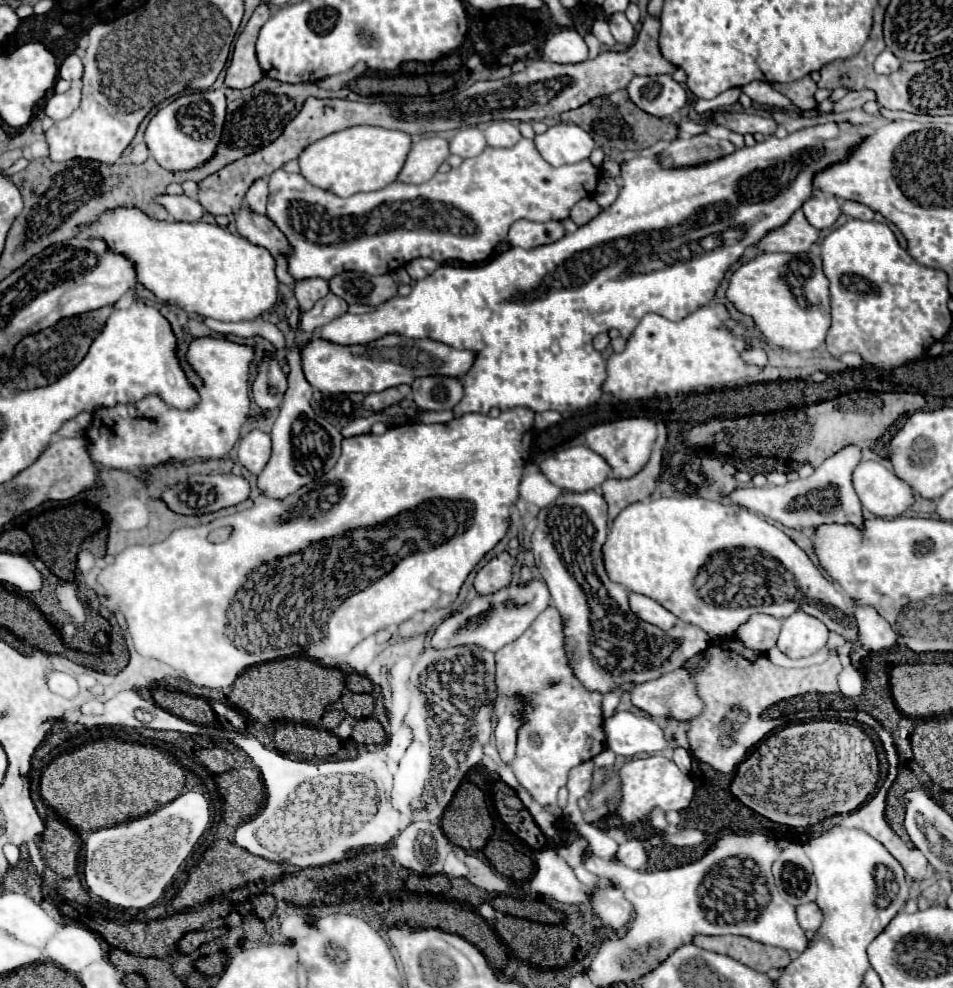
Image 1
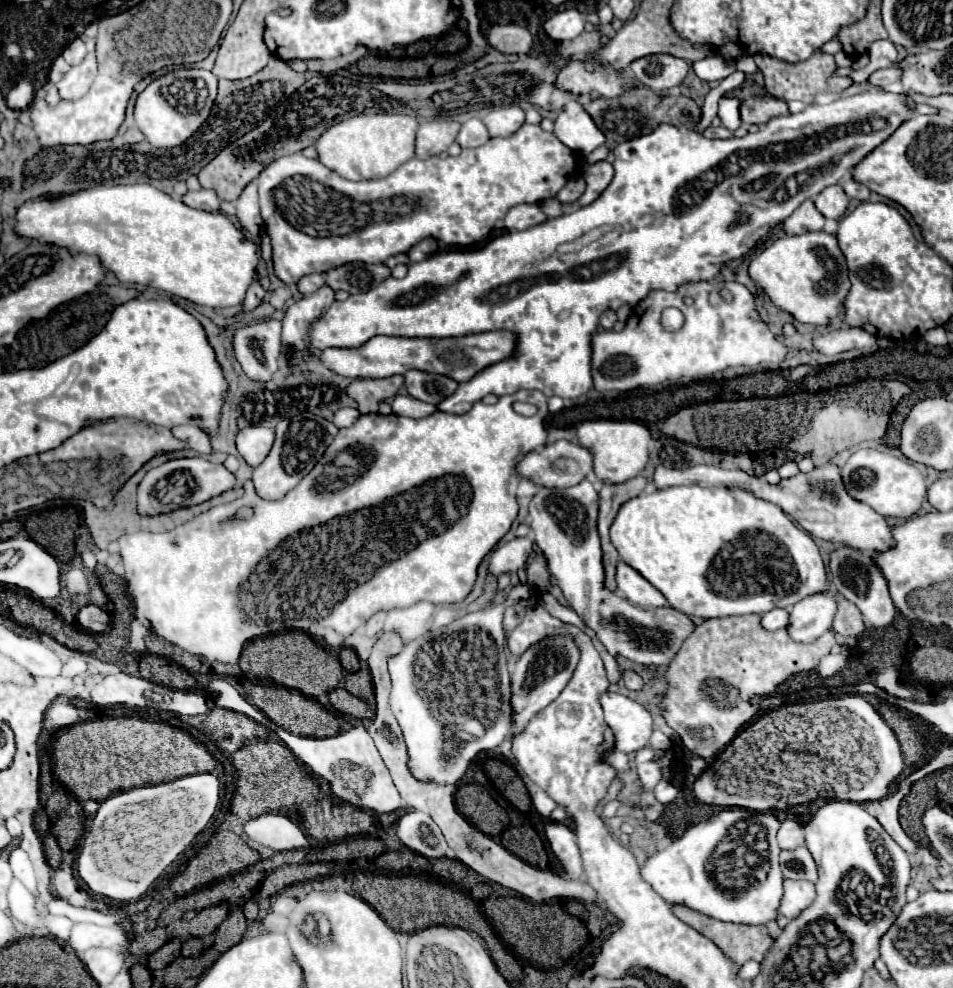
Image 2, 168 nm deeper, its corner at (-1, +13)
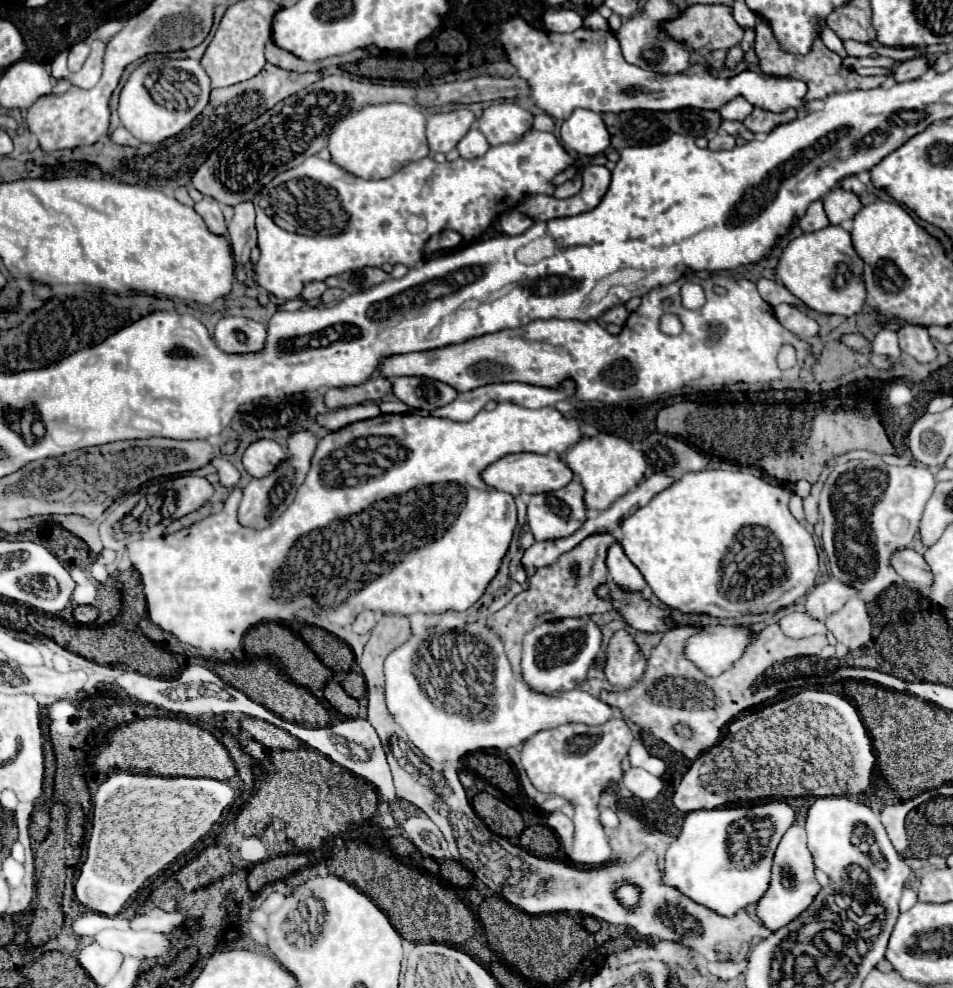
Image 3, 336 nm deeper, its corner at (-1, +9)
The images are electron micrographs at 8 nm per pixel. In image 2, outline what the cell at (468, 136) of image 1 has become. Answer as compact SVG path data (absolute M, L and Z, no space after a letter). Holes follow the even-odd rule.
M473 117L469 121L465 121L461 125L461 131L457 135L457 143L461 147L479 147L483 143L489 141L489 133L487 133L487 127L483 125L481 119Z

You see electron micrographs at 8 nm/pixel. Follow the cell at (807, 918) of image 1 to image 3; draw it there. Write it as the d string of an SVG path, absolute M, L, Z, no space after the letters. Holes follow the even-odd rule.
M795 823L795 825L791 825L791 829L787 829L787 833L783 835L783 839L775 851L769 889L757 901L757 917L769 931L777 931L777 929L789 925L797 915L801 915L813 903L813 899L821 891L821 885L817 883L813 871L815 871L815 865L813 865L813 857L811 857L809 849L807 849L805 829Z

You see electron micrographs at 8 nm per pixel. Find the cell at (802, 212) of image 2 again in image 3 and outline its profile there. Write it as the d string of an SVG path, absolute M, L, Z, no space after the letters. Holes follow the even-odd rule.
M821 199L809 205L805 217L799 219L799 225L801 225L803 231L819 231L819 229L829 225L829 219L827 219L827 215L823 211L823 201Z

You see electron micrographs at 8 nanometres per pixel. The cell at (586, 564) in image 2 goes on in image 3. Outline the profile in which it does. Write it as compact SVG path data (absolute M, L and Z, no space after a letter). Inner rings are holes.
M573 479L563 489L531 495L527 519L535 541L561 539L575 533L585 521L583 487Z

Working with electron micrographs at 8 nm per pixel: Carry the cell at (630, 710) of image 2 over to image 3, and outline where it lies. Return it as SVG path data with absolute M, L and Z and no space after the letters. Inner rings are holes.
M469 623L463 629L447 633L419 633L411 635L403 645L393 649L384 662L385 696L389 713L405 729L411 743L421 749L433 761L459 761L465 753L477 749L517 747L539 731L553 729L565 723L601 725L611 719L613 709L603 705L597 697L573 689L561 695L543 695L529 687L523 679L515 677L509 659L503 651L503 643L491 629L479 623Z

